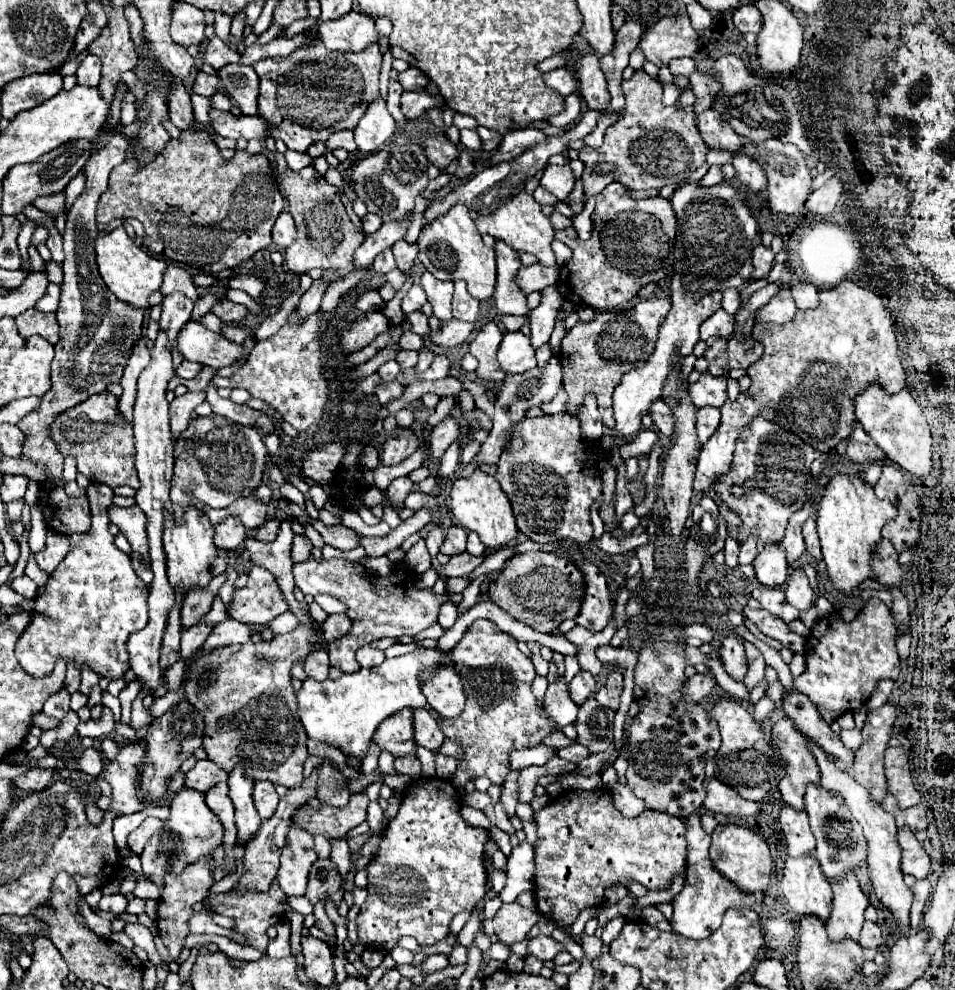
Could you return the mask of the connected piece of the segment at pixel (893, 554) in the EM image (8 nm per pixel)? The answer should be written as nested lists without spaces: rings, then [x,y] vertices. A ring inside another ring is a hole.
[[[882,540],[878,544],[878,554],[872,560],[872,570],[880,584],[896,588],[902,582],[902,568],[898,564],[898,552],[888,544],[888,540]]]

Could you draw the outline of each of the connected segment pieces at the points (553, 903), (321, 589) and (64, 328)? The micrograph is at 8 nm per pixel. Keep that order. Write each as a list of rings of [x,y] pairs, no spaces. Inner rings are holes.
[[[606,788],[596,790],[570,790],[558,796],[554,802],[536,812],[538,840],[534,844],[536,862],[536,904],[538,910],[550,918],[570,926],[580,910],[598,908],[604,902],[604,890],[630,882],[638,882],[648,890],[668,890],[672,880],[686,868],[686,826],[680,818],[668,816],[656,810],[644,810],[638,818],[626,818],[612,804],[612,796]]]
[[[308,558],[304,562],[298,562],[294,564],[294,580],[296,580],[296,586],[304,592],[304,594],[328,594],[328,596],[334,596],[338,598],[340,602],[346,604],[346,616],[352,620],[352,630],[348,632],[344,638],[334,640],[330,642],[330,664],[334,668],[340,668],[342,672],[356,672],[360,666],[356,662],[356,650],[362,648],[364,644],[370,644],[374,640],[380,640],[384,638],[386,634],[390,638],[400,638],[400,636],[416,636],[420,634],[422,630],[430,628],[432,624],[436,624],[438,620],[438,610],[440,606],[446,602],[446,596],[436,596],[432,590],[422,590],[422,588],[416,588],[416,572],[412,568],[406,568],[406,566],[396,566],[388,576],[372,576],[362,564],[358,562],[350,562],[350,560],[342,560],[342,558]]]
[[[108,114],[104,128],[100,128],[100,136],[96,136],[94,140],[94,144],[100,144],[100,148],[92,152],[92,156],[88,158],[88,164],[84,166],[86,186],[66,214],[66,232],[64,232],[66,260],[62,268],[64,284],[62,284],[60,306],[56,310],[56,318],[60,324],[60,342],[54,346],[56,356],[52,360],[52,388],[42,398],[40,406],[34,408],[18,422],[18,428],[26,436],[22,454],[34,464],[44,464],[48,470],[46,480],[42,482],[42,490],[38,492],[38,506],[42,508],[46,528],[64,536],[88,532],[90,508],[88,508],[86,496],[72,498],[72,496],[66,496],[64,492],[64,486],[66,486],[66,482],[62,480],[64,456],[58,452],[52,440],[50,424],[60,412],[66,412],[68,408],[88,400],[96,392],[104,392],[108,384],[118,382],[122,378],[132,346],[142,336],[142,320],[144,320],[144,312],[140,308],[132,308],[130,304],[120,302],[106,288],[96,266],[94,240],[100,234],[98,222],[96,222],[96,204],[100,194],[108,188],[108,176],[112,168],[126,160],[126,150],[128,150],[128,138],[122,132],[122,124],[118,124],[112,130],[110,138],[104,138],[110,126],[112,126],[112,114]]]

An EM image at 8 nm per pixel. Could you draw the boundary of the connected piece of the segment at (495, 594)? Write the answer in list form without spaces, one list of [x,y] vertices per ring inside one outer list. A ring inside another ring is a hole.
[[[526,552],[510,558],[496,582],[490,584],[490,600],[512,618],[532,626],[538,632],[552,632],[560,622],[576,618],[584,600],[584,574],[562,554]]]

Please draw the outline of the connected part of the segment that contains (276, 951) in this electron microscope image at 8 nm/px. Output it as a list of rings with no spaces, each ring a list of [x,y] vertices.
[[[278,926],[278,936],[274,940],[270,940],[266,954],[272,958],[286,958],[290,956],[290,928],[286,926]]]

